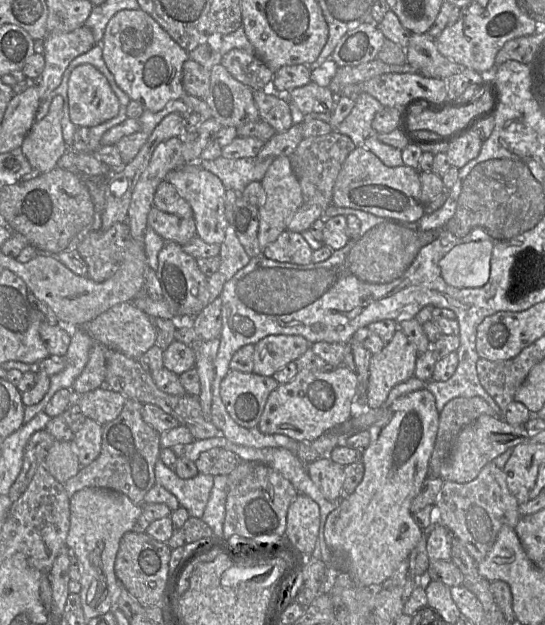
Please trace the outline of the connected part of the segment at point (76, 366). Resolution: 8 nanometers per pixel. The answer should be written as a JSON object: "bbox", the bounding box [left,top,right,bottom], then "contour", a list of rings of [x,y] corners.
{"bbox":[44,328,95,397],"contour":[[[82,328],[70,329],[71,342],[64,356],[64,369],[50,377],[50,386],[44,397],[52,396],[60,389],[71,389],[77,377],[85,368],[89,351],[95,342]]]}

